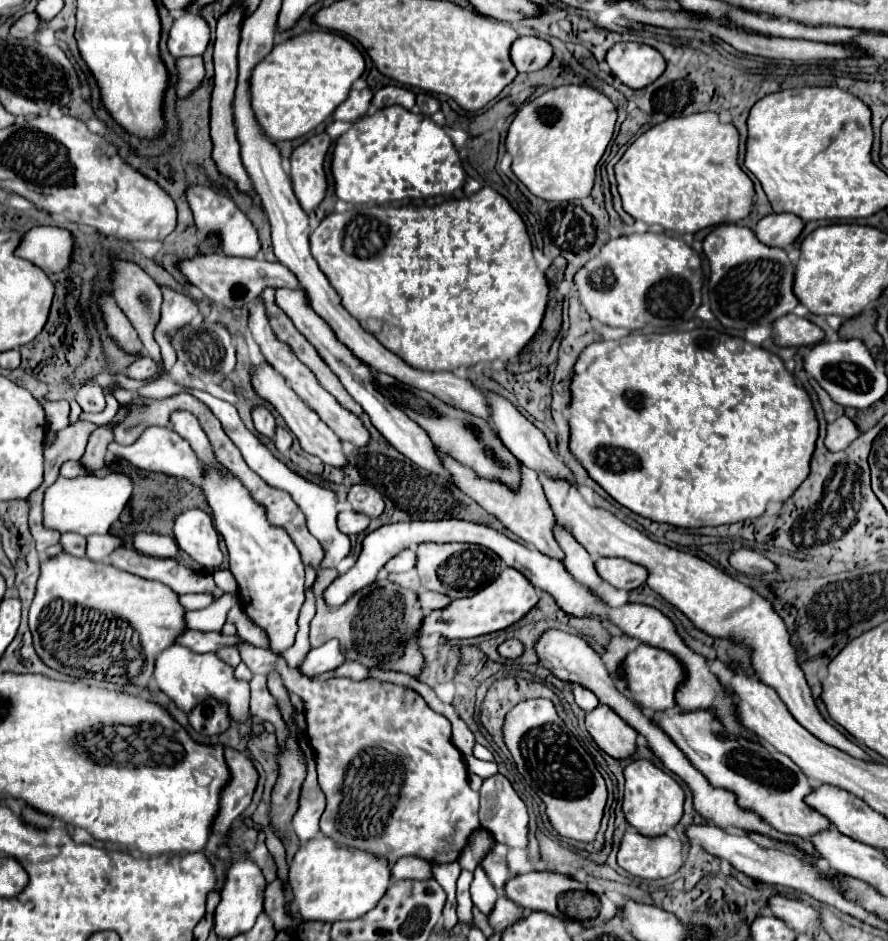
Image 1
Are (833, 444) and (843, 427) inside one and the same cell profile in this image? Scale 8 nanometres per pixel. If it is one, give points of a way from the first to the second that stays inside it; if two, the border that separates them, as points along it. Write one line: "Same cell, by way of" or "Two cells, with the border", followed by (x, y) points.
Same cell, by way of (843, 439)

